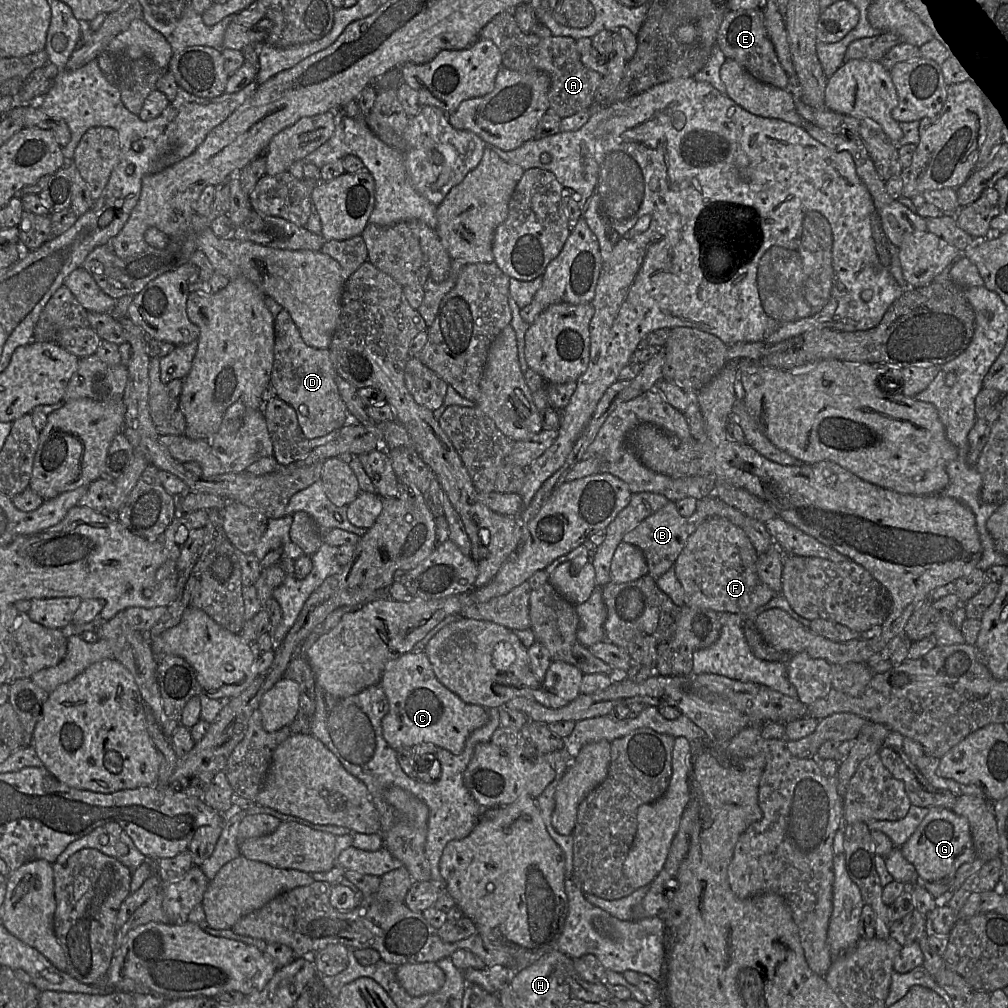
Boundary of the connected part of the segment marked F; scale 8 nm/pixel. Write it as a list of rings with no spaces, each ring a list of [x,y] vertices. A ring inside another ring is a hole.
[[[723,518],[706,519],[690,535],[674,564],[676,577],[684,590],[684,604],[692,608],[711,609],[719,613],[752,614],[777,595],[760,580],[756,567],[757,559],[758,552],[742,528]]]

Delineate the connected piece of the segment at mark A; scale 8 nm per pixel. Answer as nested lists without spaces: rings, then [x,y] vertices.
[[[504,10],[494,16],[479,32],[481,39],[490,39],[499,48],[502,66],[518,72],[542,71],[550,77],[548,91],[549,108],[561,118],[571,116],[590,108],[596,102],[596,91],[602,76],[586,67],[576,46],[576,40],[569,36],[539,37],[523,32],[513,16],[513,10]]]

